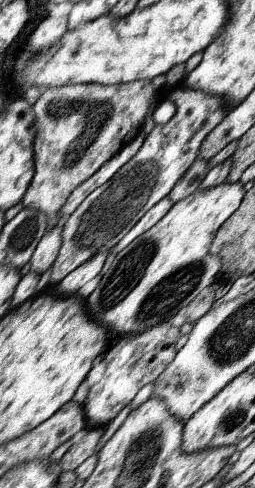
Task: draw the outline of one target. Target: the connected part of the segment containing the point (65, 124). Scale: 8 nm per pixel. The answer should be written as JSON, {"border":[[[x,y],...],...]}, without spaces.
{"border":[[[134,81],[125,85],[77,84],[43,90],[43,94],[40,98],[38,98],[37,102],[32,105],[37,122],[37,133],[33,140],[35,173],[26,194],[23,196],[22,202],[24,207],[32,207],[33,209],[38,209],[40,212],[47,214],[47,232],[54,225],[59,224],[59,212],[65,205],[70,193],[72,193],[76,187],[82,186],[90,178],[90,176],[92,176],[105,162],[108,162],[108,160],[110,160],[110,158],[112,158],[116,153],[119,153],[124,146],[126,146],[140,132],[140,130],[142,130],[144,120],[146,120],[145,115],[147,109],[156,95],[162,94],[153,88],[151,81]]]}

